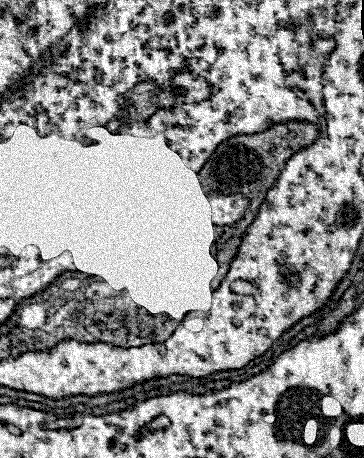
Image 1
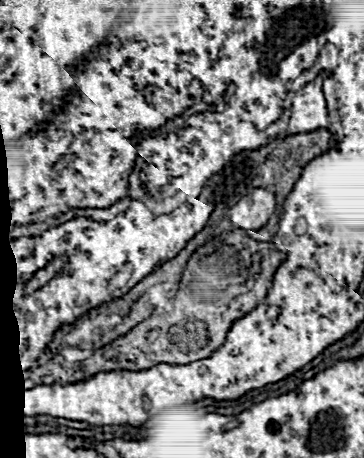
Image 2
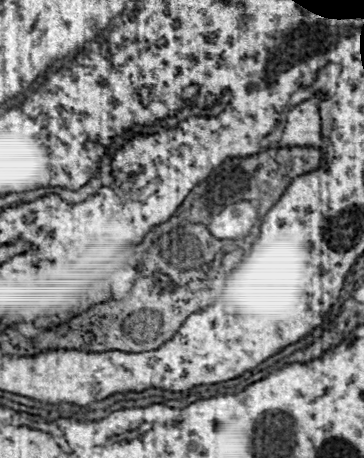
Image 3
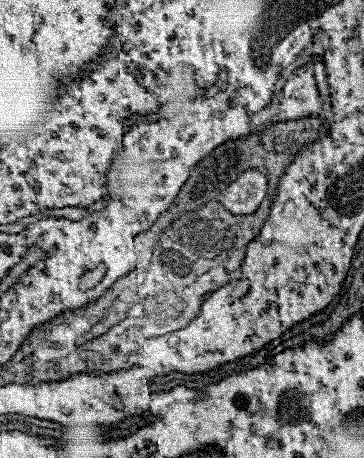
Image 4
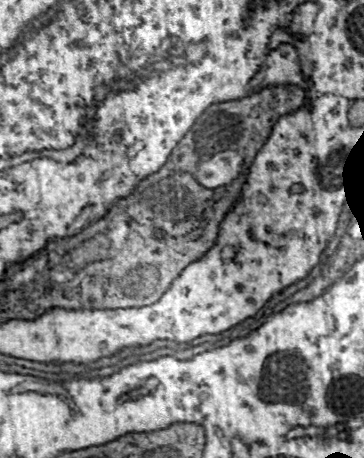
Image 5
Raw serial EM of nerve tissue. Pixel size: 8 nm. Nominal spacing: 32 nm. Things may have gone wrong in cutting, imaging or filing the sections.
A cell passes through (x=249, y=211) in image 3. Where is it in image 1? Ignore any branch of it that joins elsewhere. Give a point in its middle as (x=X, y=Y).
(x=219, y=210)

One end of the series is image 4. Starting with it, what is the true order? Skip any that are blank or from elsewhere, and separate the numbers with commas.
4, 2, 3, 5, 1

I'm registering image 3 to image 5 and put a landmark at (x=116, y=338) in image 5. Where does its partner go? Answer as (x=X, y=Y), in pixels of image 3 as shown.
(x=111, y=380)

